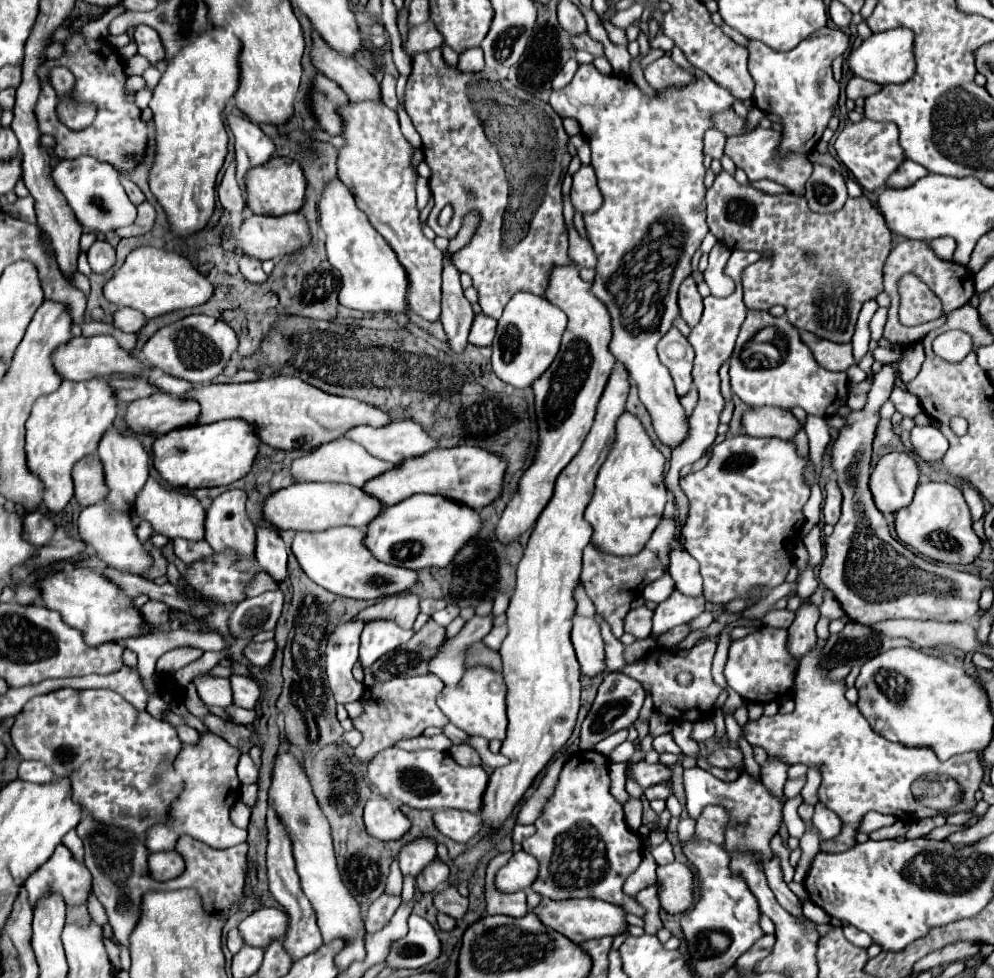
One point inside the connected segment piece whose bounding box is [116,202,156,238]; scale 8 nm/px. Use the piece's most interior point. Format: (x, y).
(144, 221)

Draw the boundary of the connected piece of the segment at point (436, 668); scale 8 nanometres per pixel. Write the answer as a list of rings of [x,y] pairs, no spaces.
[[[474,616],[470,622],[464,624],[464,628],[454,636],[448,638],[438,652],[428,662],[428,670],[436,674],[446,686],[454,686],[460,682],[464,670],[466,670],[466,652],[468,648],[482,640],[492,628],[492,616]]]

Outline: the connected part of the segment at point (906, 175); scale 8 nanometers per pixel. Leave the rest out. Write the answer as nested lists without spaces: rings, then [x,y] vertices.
[[[904,160],[900,168],[892,176],[888,176],[886,188],[908,188],[926,174],[928,174],[926,168],[922,168],[920,164],[914,164],[912,160]]]

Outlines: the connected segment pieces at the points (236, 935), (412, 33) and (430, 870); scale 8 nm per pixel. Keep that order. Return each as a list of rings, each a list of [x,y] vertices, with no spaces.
[[[236,928],[228,932],[228,940],[226,940],[226,944],[228,944],[228,950],[230,950],[232,954],[236,954],[236,952],[244,946],[244,940],[242,940],[242,936],[240,936],[240,932],[238,932]]]
[[[428,20],[426,24],[420,24],[418,28],[408,26],[408,42],[404,44],[404,50],[414,56],[418,52],[434,50],[444,44],[444,36],[436,30],[436,26]]]
[[[436,858],[434,862],[428,864],[428,868],[424,868],[418,878],[416,878],[416,888],[422,892],[422,894],[430,894],[434,890],[438,890],[438,886],[442,886],[446,880],[448,880],[448,866]]]

